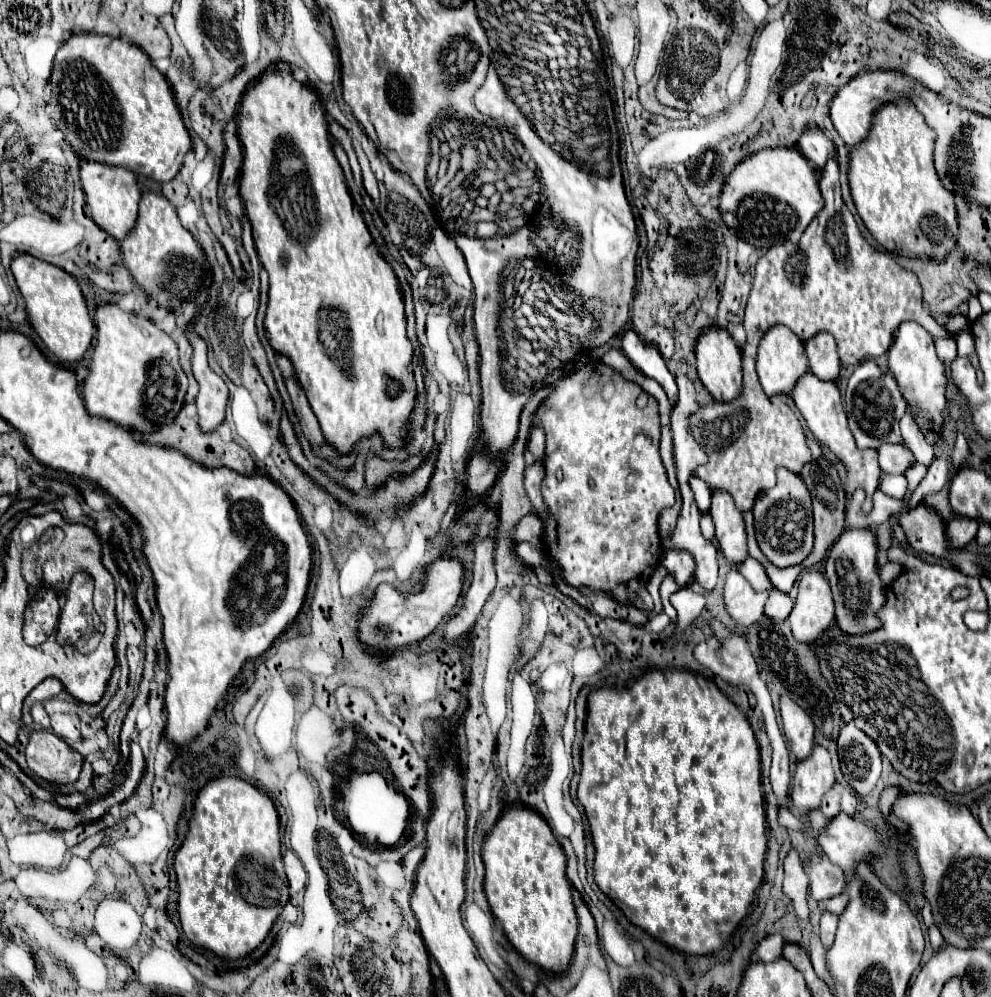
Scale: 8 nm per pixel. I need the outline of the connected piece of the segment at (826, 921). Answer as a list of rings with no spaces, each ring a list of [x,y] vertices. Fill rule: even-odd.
[[[823,914],[823,916],[821,916],[821,942],[823,942],[825,946],[829,946],[829,944],[833,942],[835,930],[837,930],[837,916]]]

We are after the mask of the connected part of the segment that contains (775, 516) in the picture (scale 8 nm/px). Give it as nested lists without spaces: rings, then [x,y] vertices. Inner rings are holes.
[[[787,468],[777,470],[777,484],[757,496],[755,506],[755,532],[761,552],[777,568],[789,568],[801,564],[813,550],[813,512],[811,494],[803,480]]]

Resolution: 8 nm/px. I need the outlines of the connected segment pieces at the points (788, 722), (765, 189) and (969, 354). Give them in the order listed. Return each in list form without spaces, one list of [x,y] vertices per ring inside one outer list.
[[[781,696],[781,720],[783,720],[783,734],[789,744],[789,750],[797,760],[803,760],[813,750],[813,732],[815,726],[807,712],[797,706],[789,696]]]
[[[767,148],[745,158],[729,174],[719,198],[723,222],[737,238],[757,248],[771,248],[787,240],[799,242],[821,208],[823,198],[817,186],[815,168],[797,148]]]
[[[965,330],[957,332],[955,340],[957,340],[959,356],[965,356],[965,358],[973,358],[973,356],[975,356],[975,346],[973,346],[973,338],[971,338],[971,334],[969,334],[969,332],[965,332]]]

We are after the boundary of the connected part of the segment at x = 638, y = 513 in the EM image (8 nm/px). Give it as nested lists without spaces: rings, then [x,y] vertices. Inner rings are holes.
[[[593,360],[579,372],[567,376],[541,402],[535,412],[533,426],[541,426],[545,430],[547,450],[553,453],[543,458],[543,498],[551,510],[551,518],[545,522],[543,540],[547,554],[561,568],[563,580],[577,588],[587,586],[603,590],[619,602],[633,602],[635,596],[641,596],[651,608],[653,600],[645,590],[645,584],[659,564],[663,550],[657,532],[657,518],[663,508],[673,506],[675,490],[669,484],[665,466],[659,458],[661,428],[657,400],[649,398],[647,406],[641,410],[635,404],[641,392],[643,390],[635,382],[625,380],[611,366]],[[557,470],[563,472],[561,480],[557,478]]]

